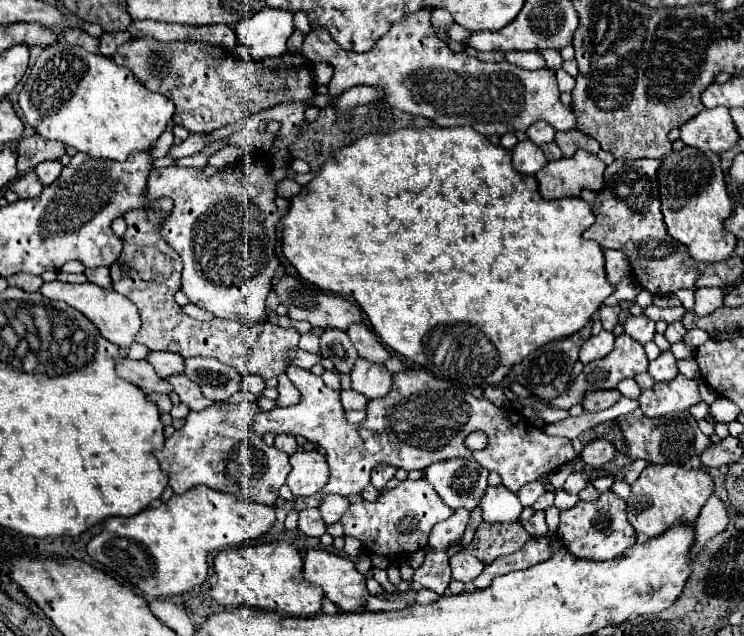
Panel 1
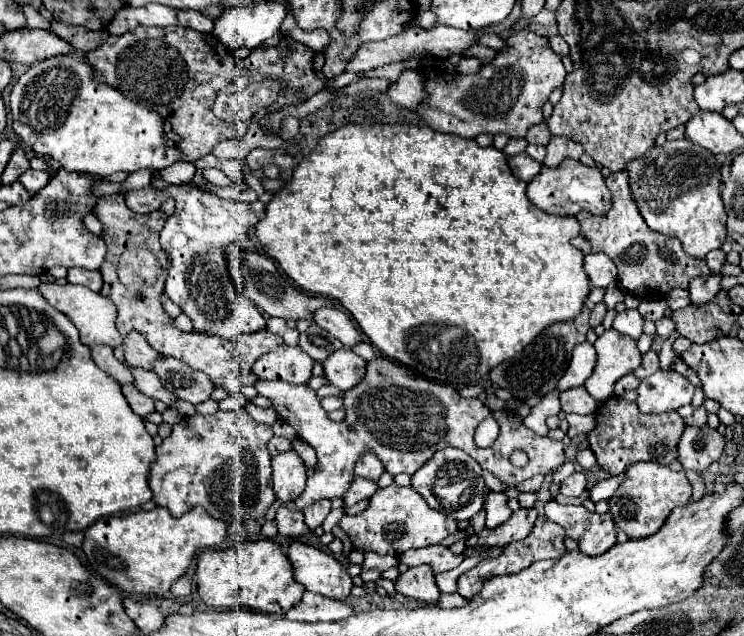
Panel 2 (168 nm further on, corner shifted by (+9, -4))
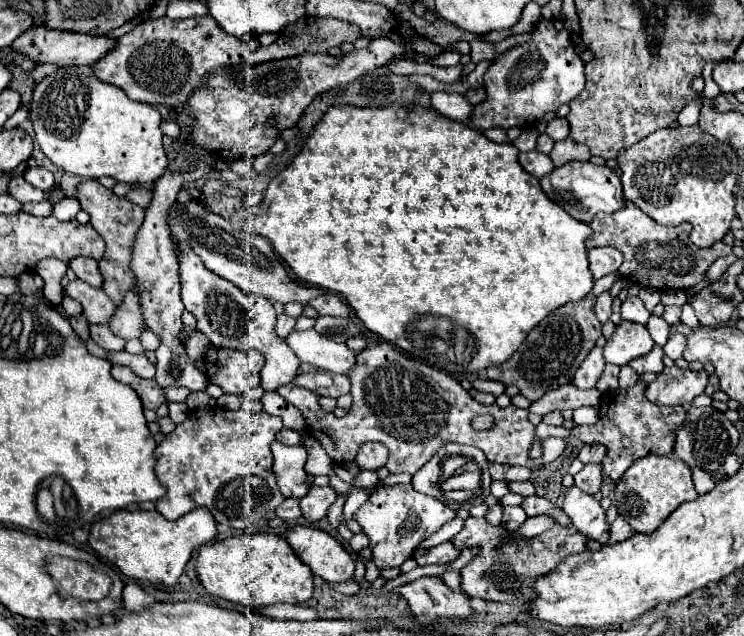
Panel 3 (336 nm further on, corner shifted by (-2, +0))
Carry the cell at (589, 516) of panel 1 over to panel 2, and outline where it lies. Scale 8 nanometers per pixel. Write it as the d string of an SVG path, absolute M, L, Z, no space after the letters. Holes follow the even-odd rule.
M555 500L545 504L545 516L557 524L561 524L569 538L577 540L579 550L587 556L597 556L609 550L615 538L615 524L611 514L597 514L589 512L585 506L573 504L559 504Z

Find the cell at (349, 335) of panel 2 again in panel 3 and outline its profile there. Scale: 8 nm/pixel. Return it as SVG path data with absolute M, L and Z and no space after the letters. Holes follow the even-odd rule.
M324 294L322 298L314 298L310 306L320 314L320 316L336 316L336 318L350 318L350 310L346 302L336 296L336 294Z

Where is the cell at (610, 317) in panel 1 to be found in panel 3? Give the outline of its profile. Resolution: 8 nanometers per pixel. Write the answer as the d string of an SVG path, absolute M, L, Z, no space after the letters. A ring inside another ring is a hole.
M604 292L598 296L598 302L596 302L596 316L600 322L608 322L610 320L610 314L612 314L612 296L610 292Z

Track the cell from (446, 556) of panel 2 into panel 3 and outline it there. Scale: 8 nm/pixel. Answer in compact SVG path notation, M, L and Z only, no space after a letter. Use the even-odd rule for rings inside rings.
M442 542L430 550L418 550L414 554L414 560L418 562L418 566L424 564L448 564L452 560L456 560L460 554L460 550L452 544L452 542Z

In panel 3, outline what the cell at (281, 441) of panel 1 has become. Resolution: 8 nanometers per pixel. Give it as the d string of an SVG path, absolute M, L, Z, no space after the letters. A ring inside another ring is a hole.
M282 428L278 434L276 434L276 440L282 442L282 444L288 444L288 446L296 446L302 442L300 434L294 432L294 430L288 430L288 428Z

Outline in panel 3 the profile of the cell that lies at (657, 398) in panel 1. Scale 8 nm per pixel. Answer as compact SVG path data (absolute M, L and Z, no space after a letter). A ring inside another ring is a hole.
M664 368L646 388L646 398L658 406L686 406L704 392L708 374L692 368Z

